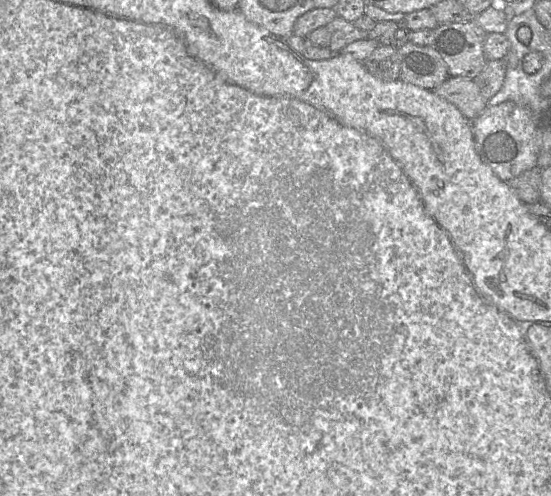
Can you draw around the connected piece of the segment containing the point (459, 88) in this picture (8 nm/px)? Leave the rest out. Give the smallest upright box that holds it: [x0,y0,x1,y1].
[434,77,487,121]

